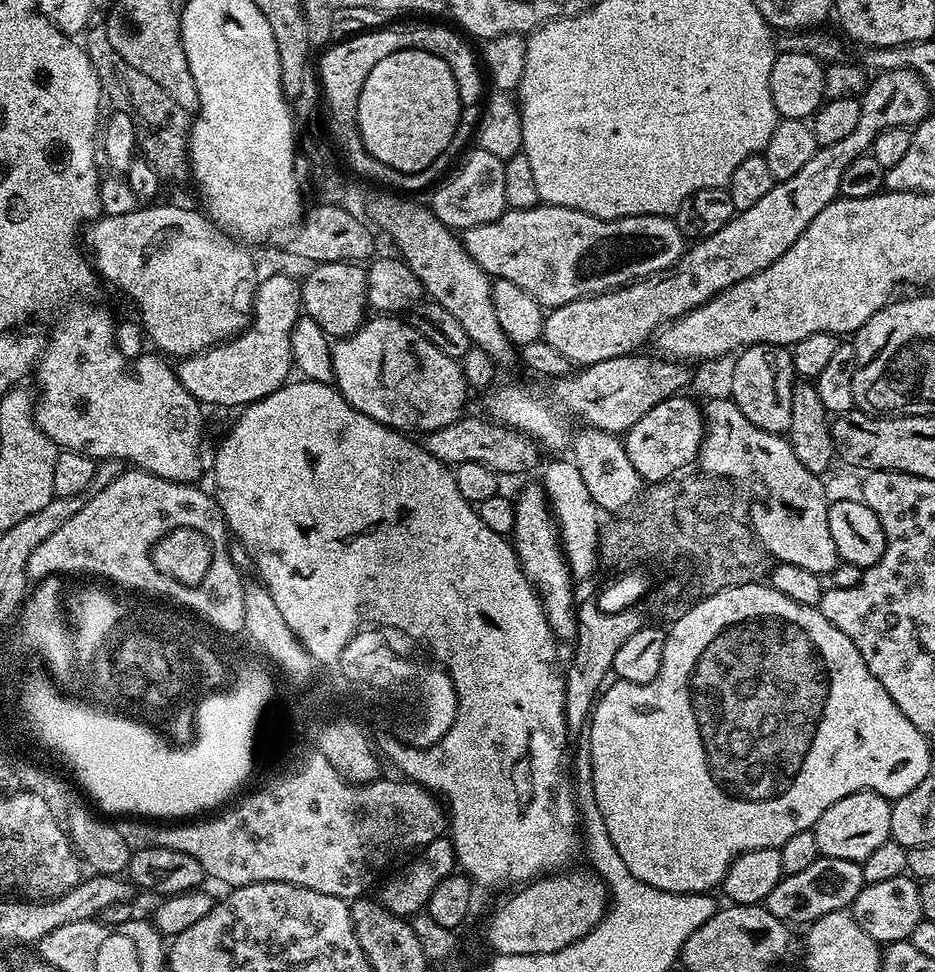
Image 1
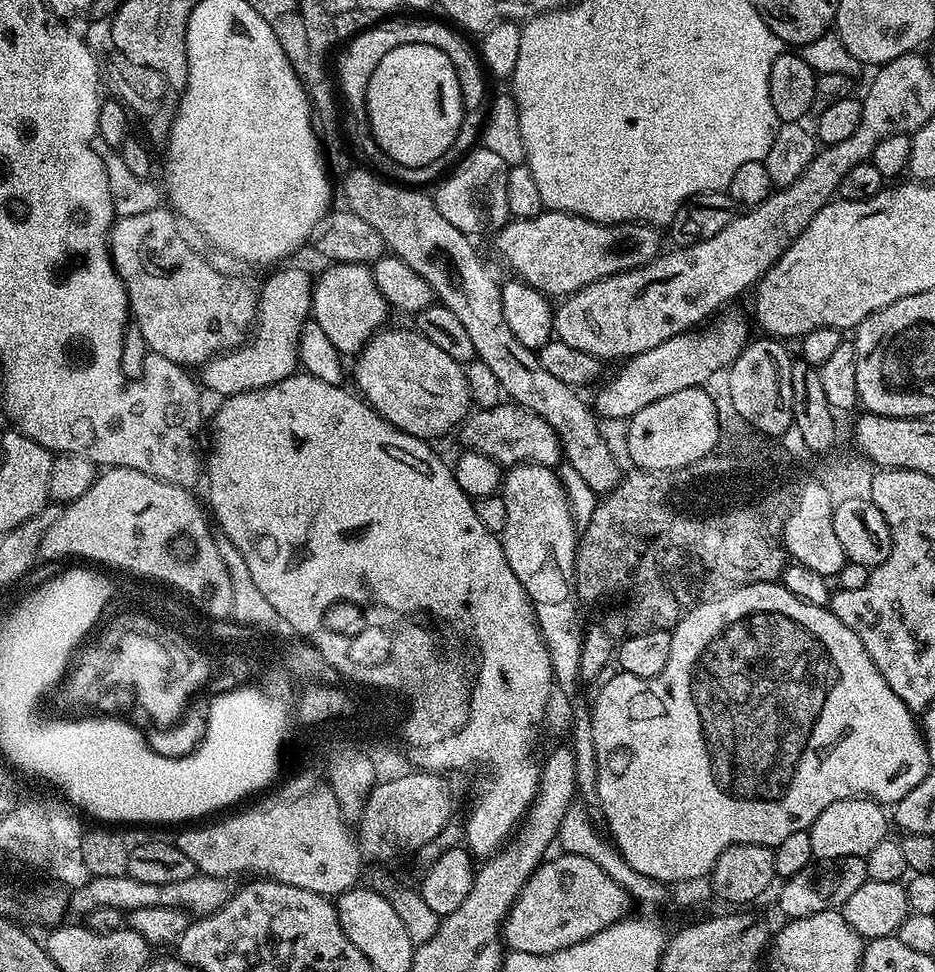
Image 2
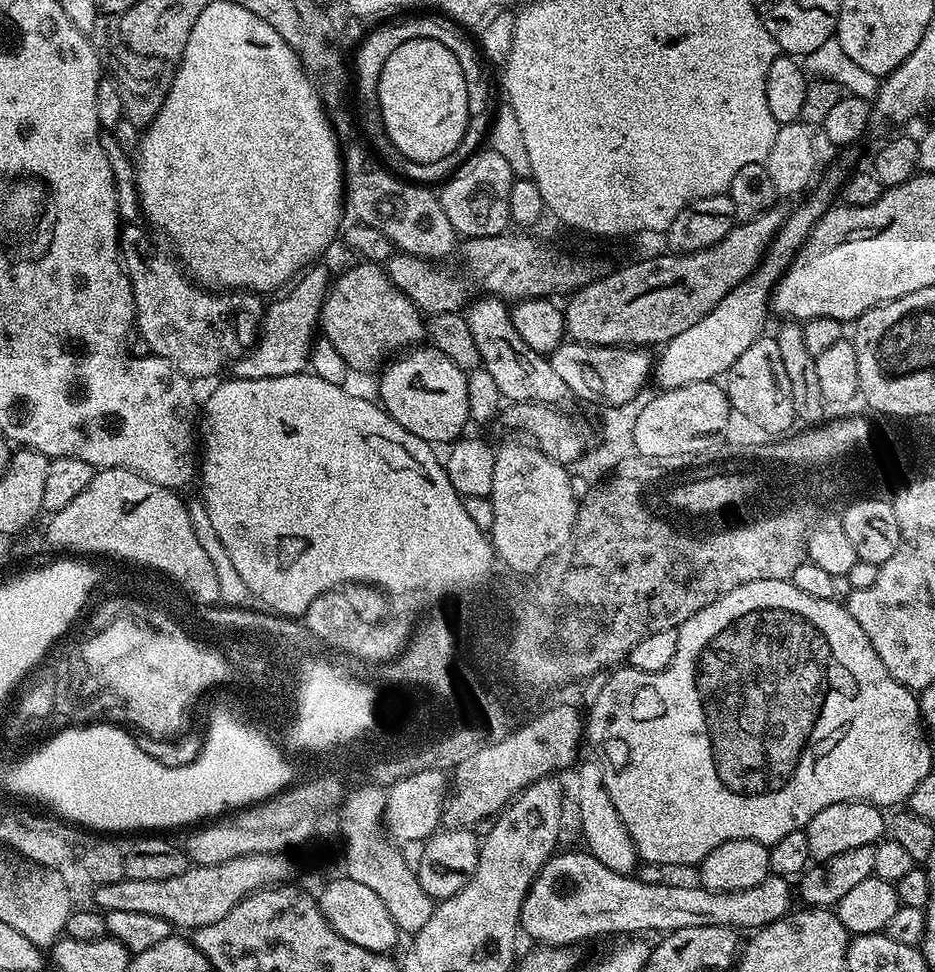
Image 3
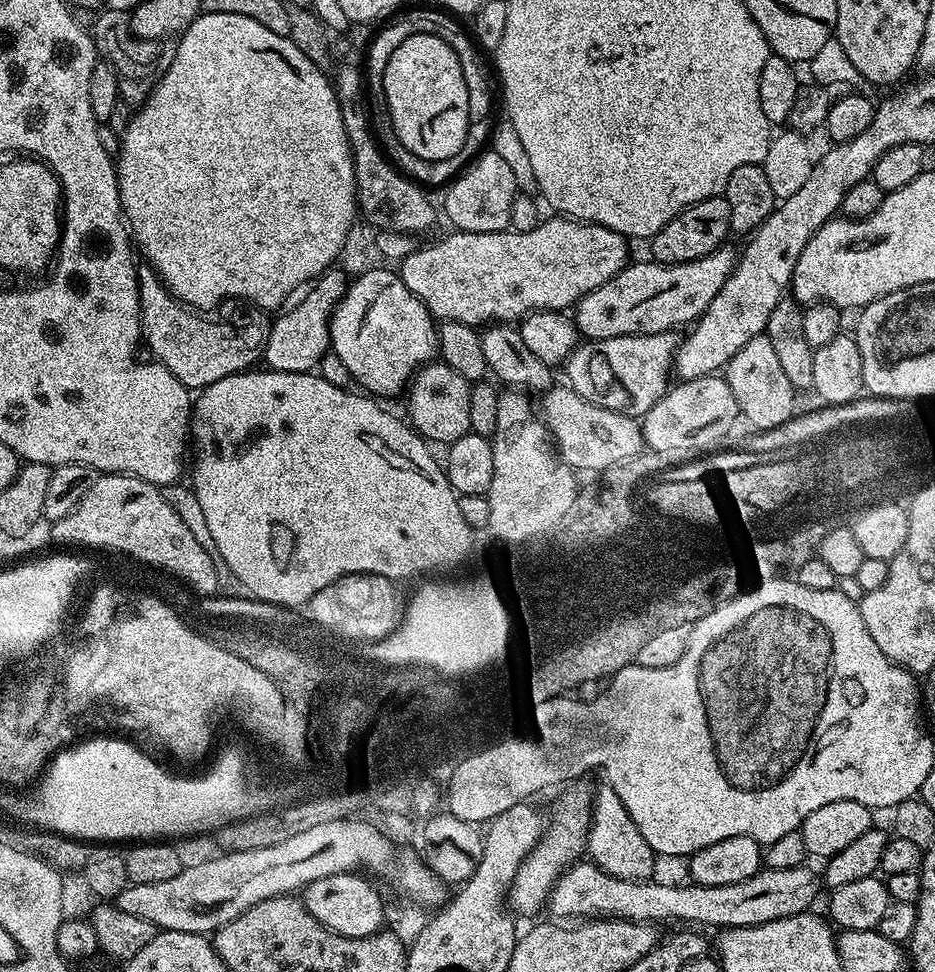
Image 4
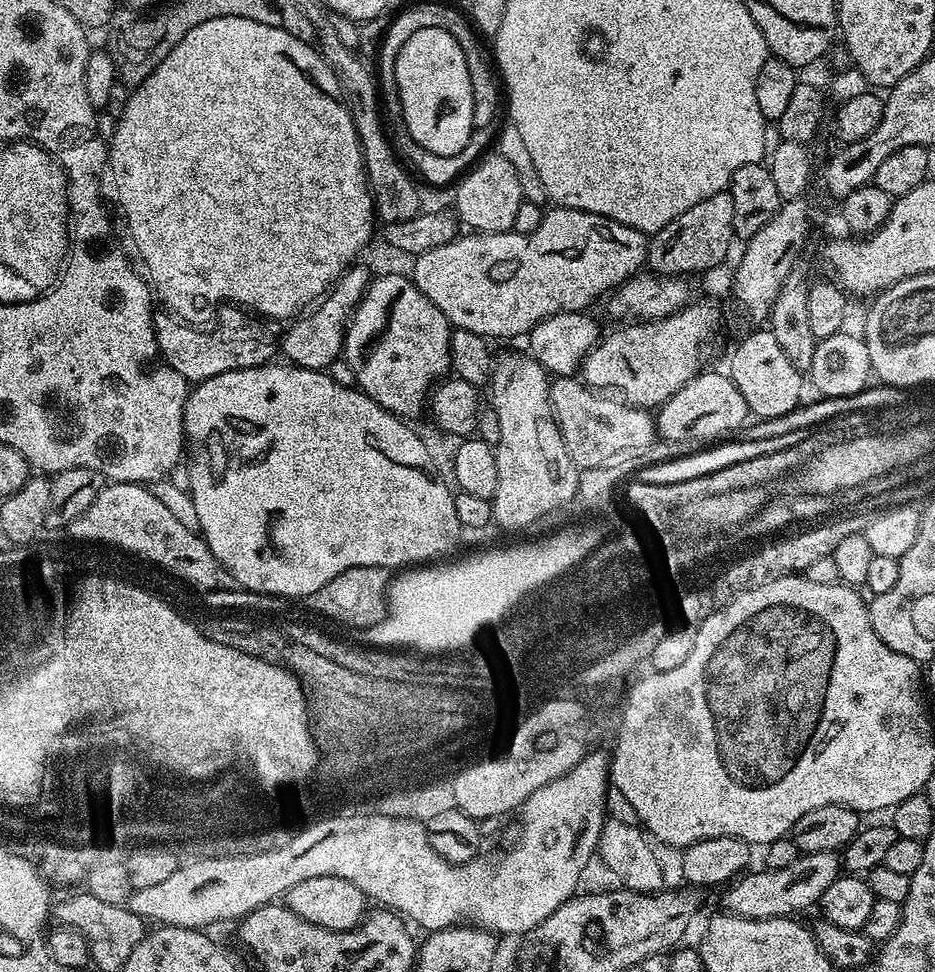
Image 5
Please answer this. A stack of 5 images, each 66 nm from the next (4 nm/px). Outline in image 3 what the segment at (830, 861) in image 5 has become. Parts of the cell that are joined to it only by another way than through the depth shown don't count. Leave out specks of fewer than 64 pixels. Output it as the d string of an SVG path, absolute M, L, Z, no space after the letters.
M580 850L580 852L563 852L557 851L547 862L540 868L540 873L532 879L532 885L528 888L528 893L524 899L524 905L520 911L520 926L523 935L528 935L530 939L536 940L537 945L540 946L576 946L579 940L596 940L599 936L612 936L615 932L628 932L624 934L644 934L640 932L660 932L659 934L667 934L669 932L677 932L686 926L722 926L723 928L734 928L737 930L755 930L758 928L765 928L768 924L773 924L775 920L783 920L788 915L790 909L793 907L792 896L794 900L794 888L792 888L787 879L782 876L769 876L762 882L758 882L758 886L750 886L750 890L738 890L737 892L707 892L705 888L693 886L687 888L684 884L643 884L640 880L635 880L635 875L624 875L622 873L615 873L609 867L604 866L598 862L587 850Z

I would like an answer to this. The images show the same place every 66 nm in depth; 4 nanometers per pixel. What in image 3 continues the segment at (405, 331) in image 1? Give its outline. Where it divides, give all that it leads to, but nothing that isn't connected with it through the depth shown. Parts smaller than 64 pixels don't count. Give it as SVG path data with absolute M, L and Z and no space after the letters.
M431 346L413 347L396 359L385 363L379 373L378 400L384 411L390 414L390 418L394 418L394 422L427 444L448 446L461 439L466 432L464 427L470 424L466 406L466 373L454 366L446 354Z

